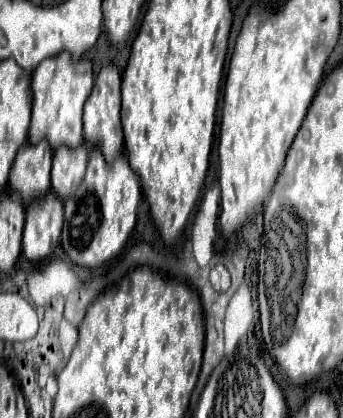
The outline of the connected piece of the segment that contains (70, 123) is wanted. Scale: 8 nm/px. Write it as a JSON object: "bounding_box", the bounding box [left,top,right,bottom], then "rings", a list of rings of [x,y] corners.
{"bounding_box":[28,51,94,151],"rings":[[[66,51],[44,59],[34,75],[32,75],[32,125],[30,125],[30,137],[28,141],[32,145],[40,141],[48,141],[52,151],[58,147],[66,145],[70,149],[78,147],[84,137],[82,137],[82,107],[86,99],[92,93],[94,85],[94,71],[92,63],[86,59],[72,59]]]}

